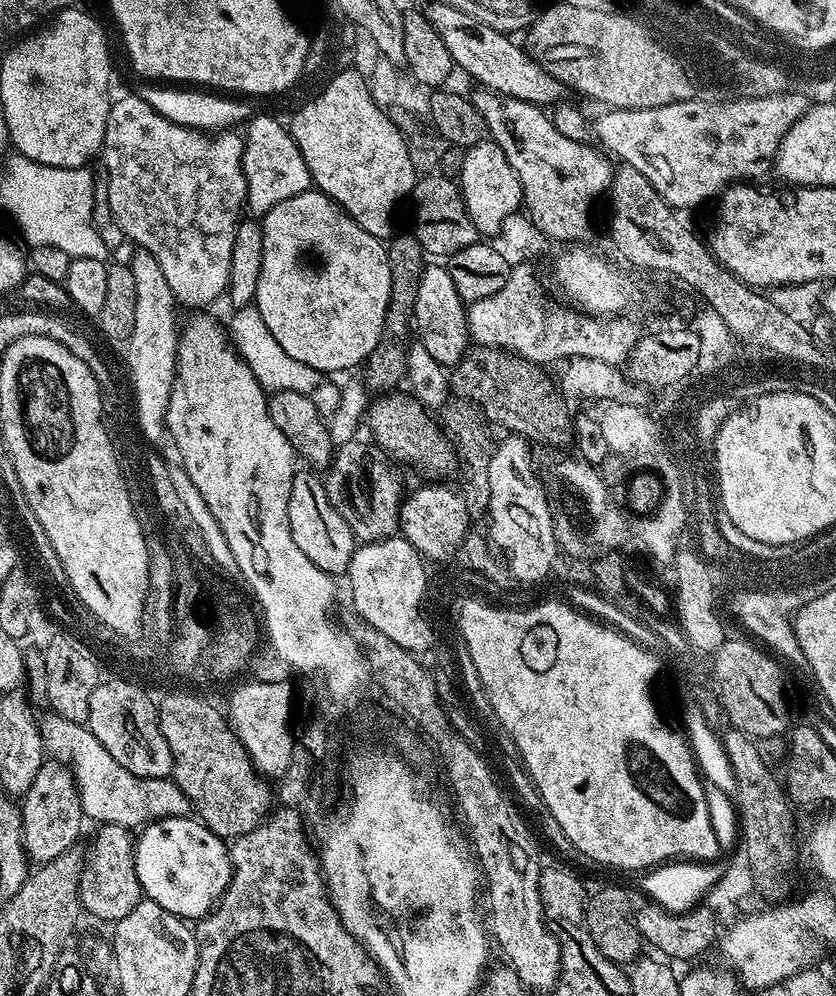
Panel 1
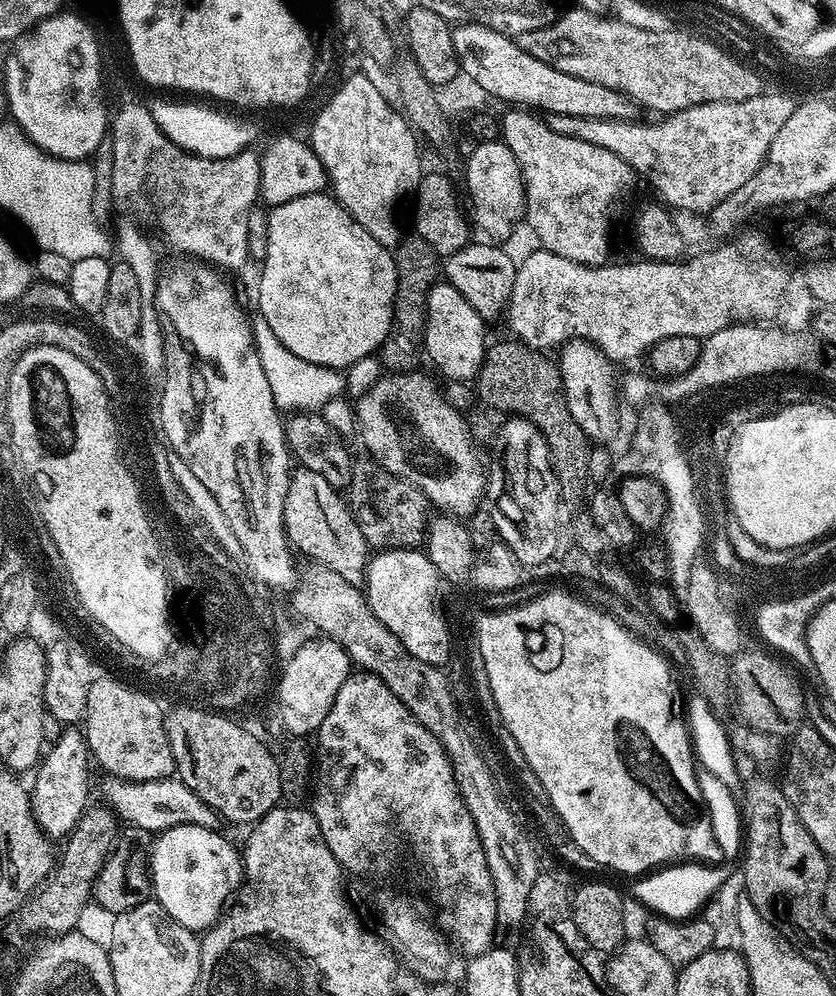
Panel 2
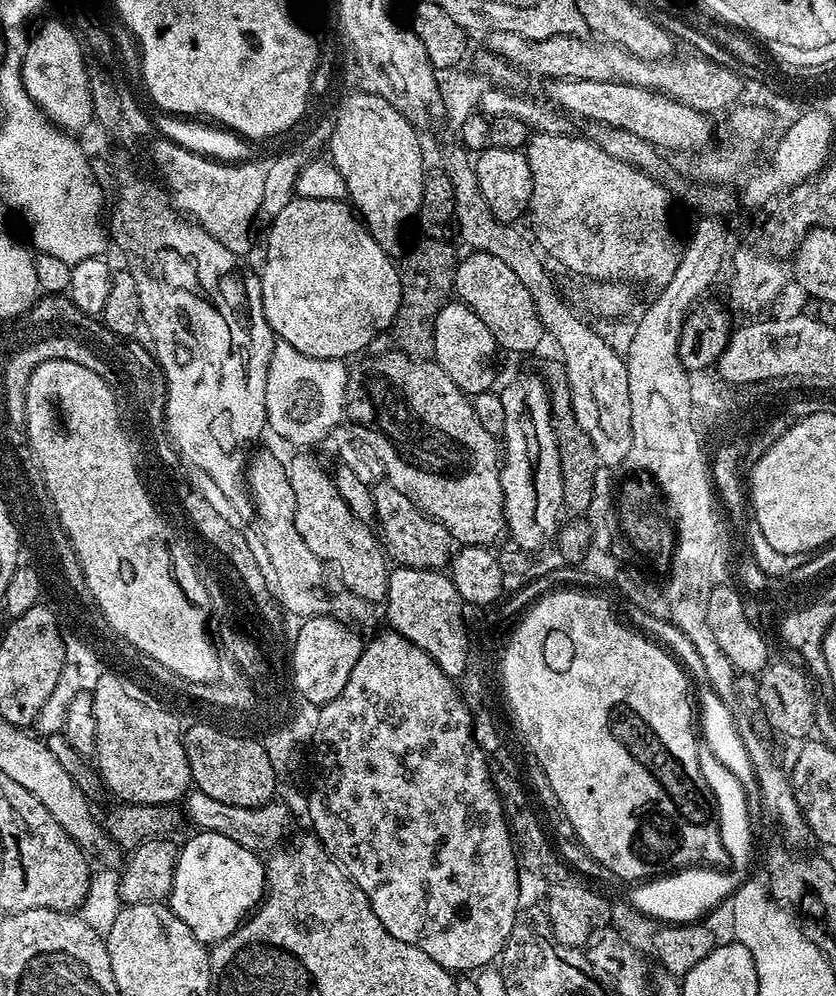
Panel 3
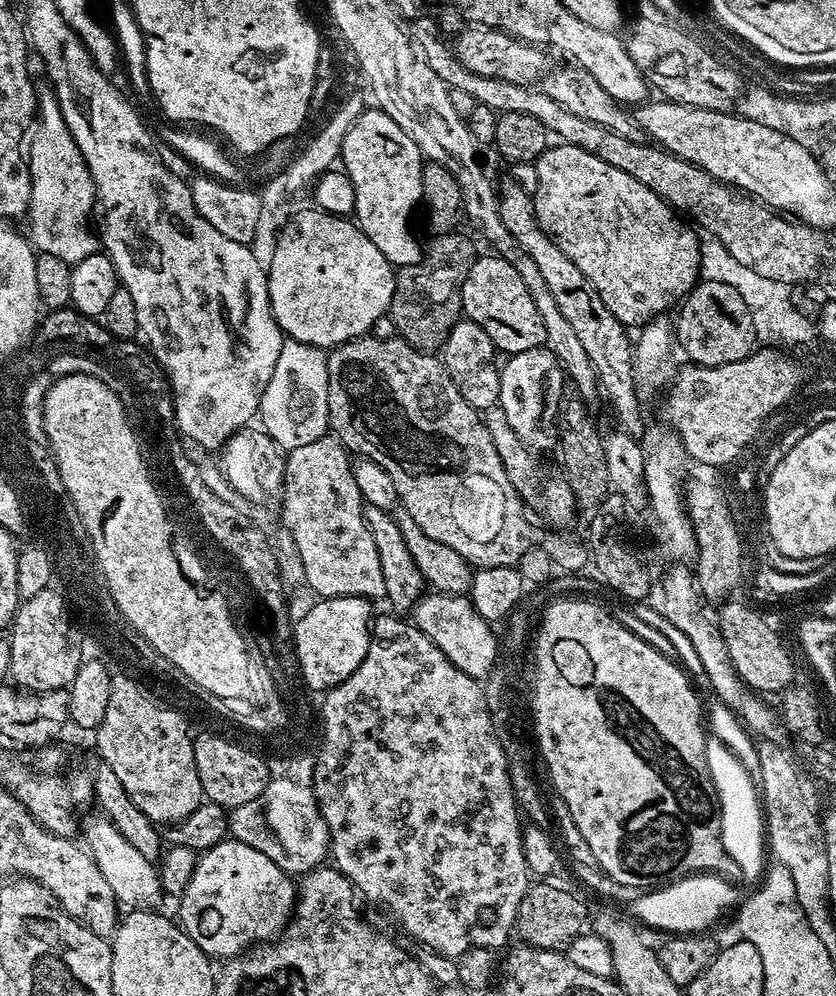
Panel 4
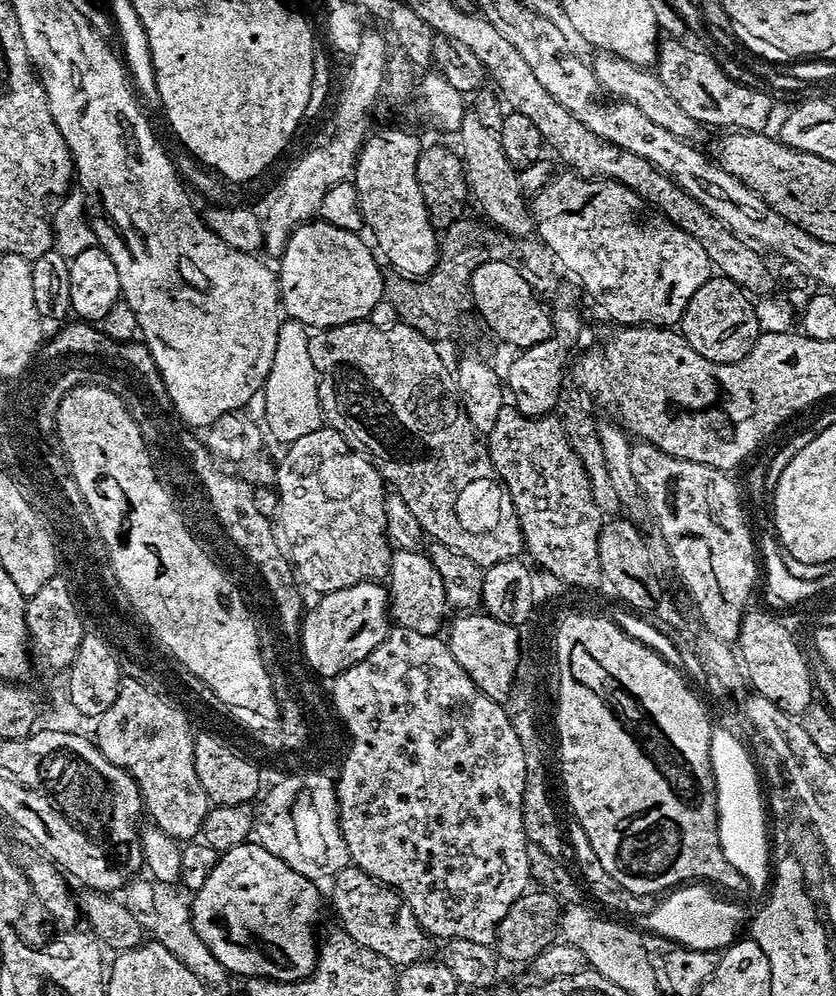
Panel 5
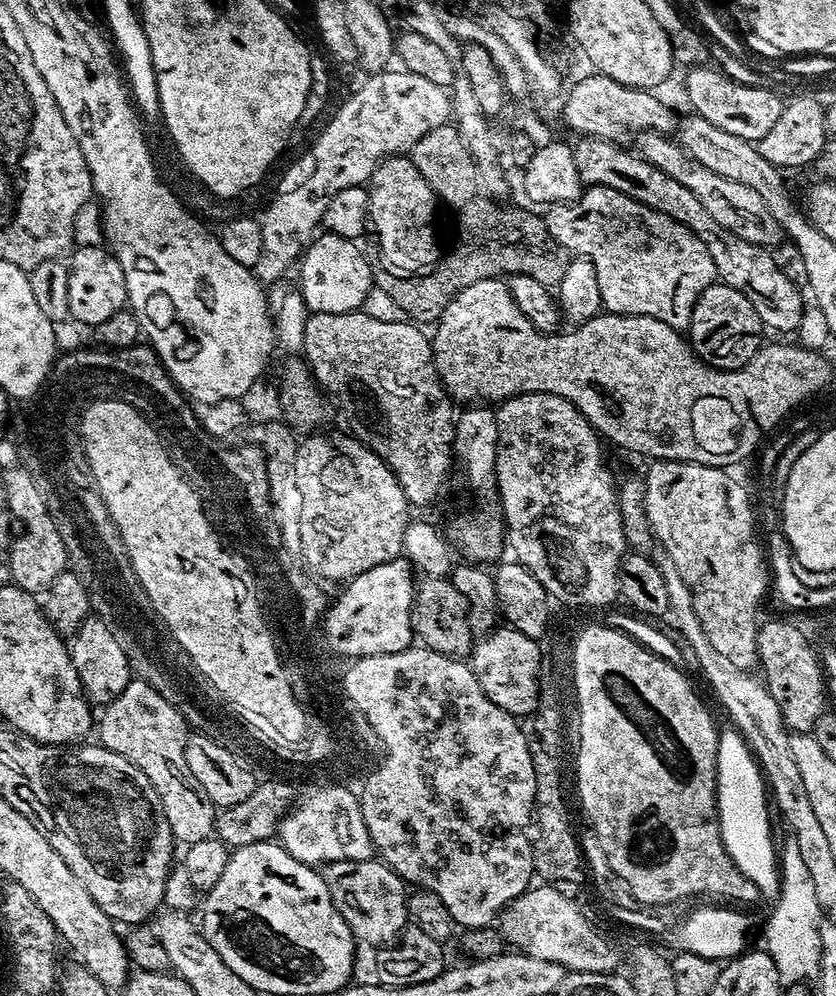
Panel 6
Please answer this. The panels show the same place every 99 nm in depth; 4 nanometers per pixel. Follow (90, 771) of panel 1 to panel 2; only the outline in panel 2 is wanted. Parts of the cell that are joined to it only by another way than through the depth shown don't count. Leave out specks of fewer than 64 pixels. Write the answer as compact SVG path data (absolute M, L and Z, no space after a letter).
M178 778L167 780L151 780L150 782L116 782L109 790L111 807L125 825L141 828L153 834L170 830L174 826L202 826L215 829L218 817L215 810L206 806L190 786L186 786Z

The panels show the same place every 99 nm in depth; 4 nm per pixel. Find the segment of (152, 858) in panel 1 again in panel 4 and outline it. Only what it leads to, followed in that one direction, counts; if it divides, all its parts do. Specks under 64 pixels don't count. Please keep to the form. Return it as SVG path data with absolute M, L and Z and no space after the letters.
M225 838L199 853L190 886L178 900L178 920L209 958L231 958L283 933L292 919L297 891L293 877L270 862L266 854L246 842Z

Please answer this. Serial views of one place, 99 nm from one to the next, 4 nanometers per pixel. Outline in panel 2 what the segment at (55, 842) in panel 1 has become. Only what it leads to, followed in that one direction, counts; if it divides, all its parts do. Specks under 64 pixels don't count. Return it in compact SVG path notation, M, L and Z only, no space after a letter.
M68 726L63 731L64 733L57 738L56 745L52 749L51 747L47 749L46 755L35 769L36 781L33 782L32 788L30 784L32 814L40 829L49 838L67 837L90 804L88 800L90 753L87 739L79 727Z

